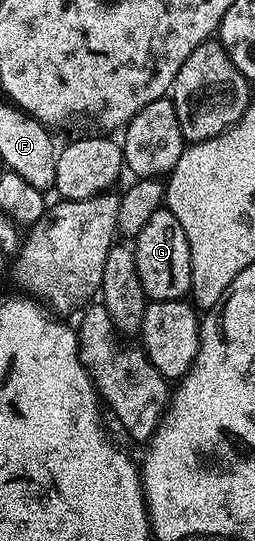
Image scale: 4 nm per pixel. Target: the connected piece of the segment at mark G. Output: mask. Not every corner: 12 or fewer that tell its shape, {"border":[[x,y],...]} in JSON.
{"border":[[162,206],[134,238],[149,301],[191,293],[190,246]]}

